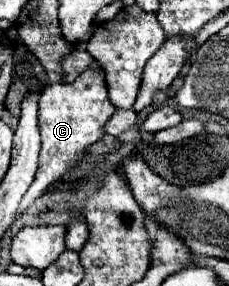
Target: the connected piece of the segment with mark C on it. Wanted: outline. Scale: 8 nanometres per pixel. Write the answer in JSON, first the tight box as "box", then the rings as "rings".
{"box":[21,70,115,210],"rings":[[[87,70],[75,82],[57,82],[45,88],[39,98],[39,128],[41,128],[41,152],[39,170],[27,194],[21,200],[21,210],[25,210],[45,188],[57,182],[65,172],[69,172],[83,156],[85,150],[103,138],[103,124],[115,106],[107,100],[107,84],[103,70]]]}

